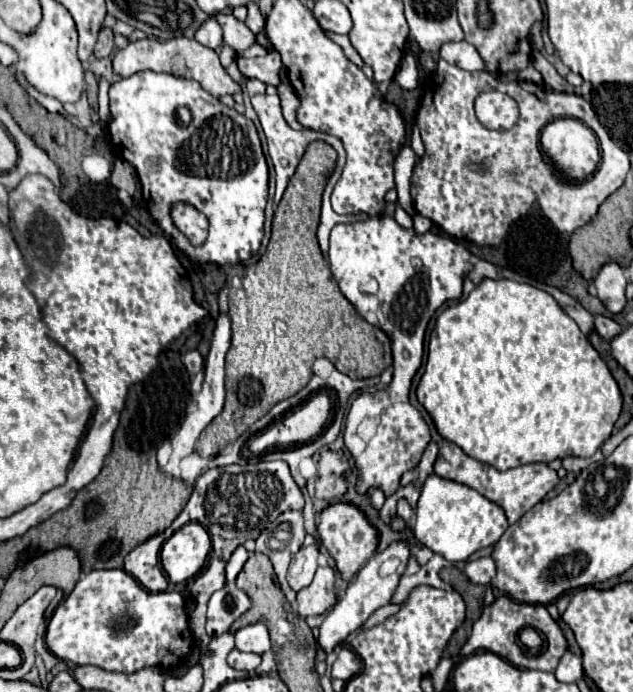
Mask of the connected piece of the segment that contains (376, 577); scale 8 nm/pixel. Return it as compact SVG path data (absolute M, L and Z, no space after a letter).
M403 539L403 541L395 541L391 543L385 551L373 555L369 559L369 563L359 571L359 575L355 577L353 583L349 583L345 595L339 599L339 603L333 607L333 611L325 617L323 625L319 627L319 645L331 653L333 647L341 641L345 641L349 637L349 633L357 631L363 621L379 607L387 605L399 585L399 577L405 573L407 569L407 561L411 557L411 551L409 551L409 543Z

